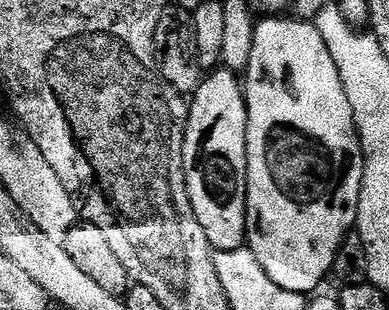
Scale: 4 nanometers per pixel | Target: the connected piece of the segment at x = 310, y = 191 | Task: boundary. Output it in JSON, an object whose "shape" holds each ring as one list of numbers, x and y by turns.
{"shape":[[300,18,262,20,254,30,254,45,251,48,249,66,243,72,243,91,247,106,247,247,253,251,255,258,259,258,259,266,267,270,271,282,283,286,283,290,313,294,320,289,317,287,320,286,321,279,332,273,333,259,343,238,348,232,354,231,359,210,359,194,363,186,365,155,361,149,361,140,357,137,357,127,353,125,351,102,347,102,347,90,343,90,335,58,331,58,331,50,327,50,327,42,323,42,323,34,319,34,316,23]]}

